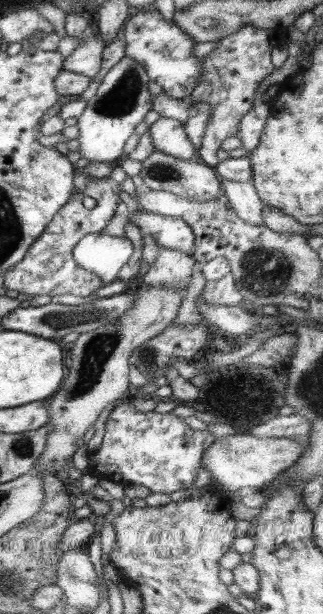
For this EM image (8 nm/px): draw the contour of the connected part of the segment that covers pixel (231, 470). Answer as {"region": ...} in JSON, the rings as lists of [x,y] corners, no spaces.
{"region":[[[238,431],[235,435],[215,439],[202,455],[201,468],[205,468],[211,474],[213,484],[221,484],[225,491],[255,491],[279,479],[294,466],[304,450],[305,448],[293,438],[255,437]]]}

